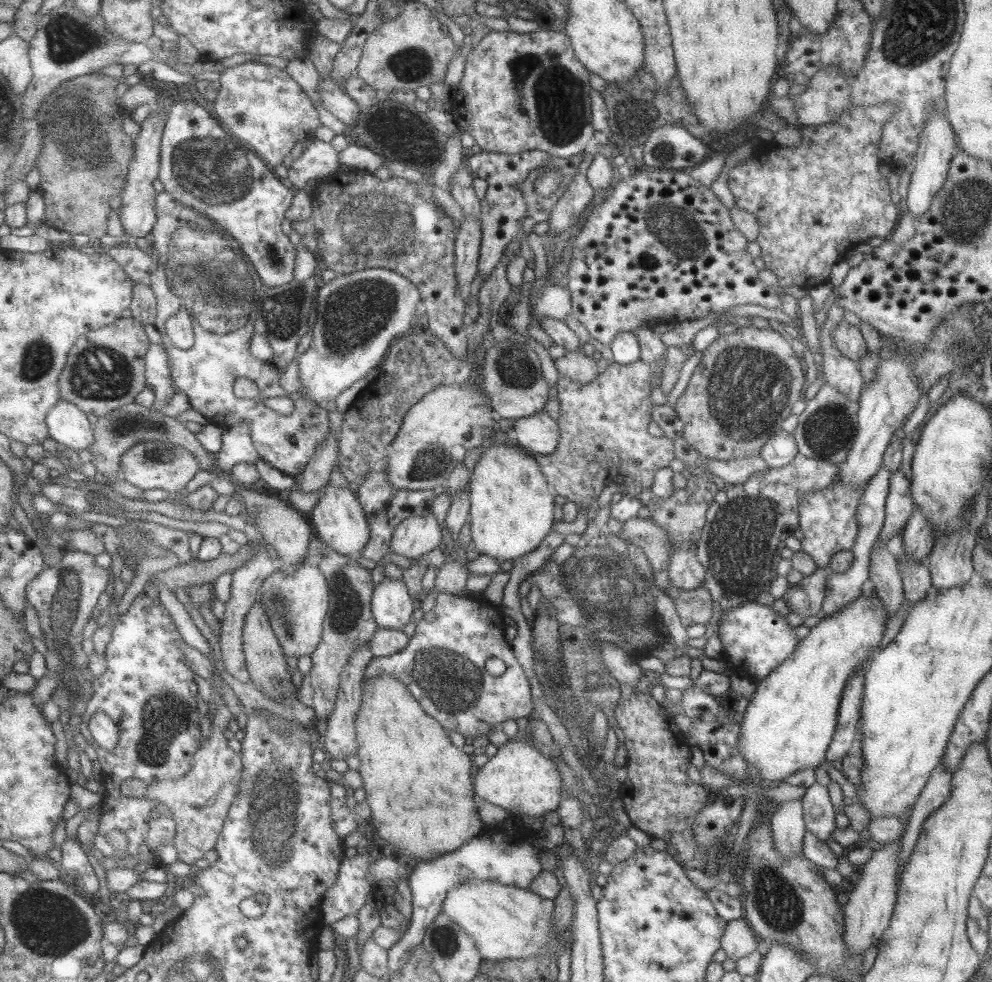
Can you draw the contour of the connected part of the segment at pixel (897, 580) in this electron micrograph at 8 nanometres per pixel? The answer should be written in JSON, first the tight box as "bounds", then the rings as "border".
{"bounds":[868,544,904,616],"border":[[[885,544],[873,546],[870,555],[868,583],[874,588],[875,596],[881,601],[886,616],[893,616],[904,600],[902,578],[896,557],[889,553]]]}

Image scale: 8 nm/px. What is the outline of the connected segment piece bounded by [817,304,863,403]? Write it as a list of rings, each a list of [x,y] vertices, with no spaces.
[[[832,304],[826,312],[823,324],[817,328],[821,359],[823,359],[822,372],[826,380],[825,383],[833,385],[833,388],[857,403],[860,390],[863,387],[858,366],[842,356],[832,345],[833,329],[838,322],[842,321],[843,312],[844,310],[840,306]]]

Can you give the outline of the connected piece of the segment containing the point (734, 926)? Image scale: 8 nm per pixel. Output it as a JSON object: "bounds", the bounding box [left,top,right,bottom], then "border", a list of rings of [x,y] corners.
{"bounds":[720,918,757,961],"border":[[[739,918],[726,921],[720,938],[720,948],[724,950],[727,959],[735,961],[757,949],[757,940],[754,932],[747,927],[746,921]]]}

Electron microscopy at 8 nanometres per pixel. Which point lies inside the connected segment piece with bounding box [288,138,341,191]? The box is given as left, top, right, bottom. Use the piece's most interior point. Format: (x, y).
(320, 159)

